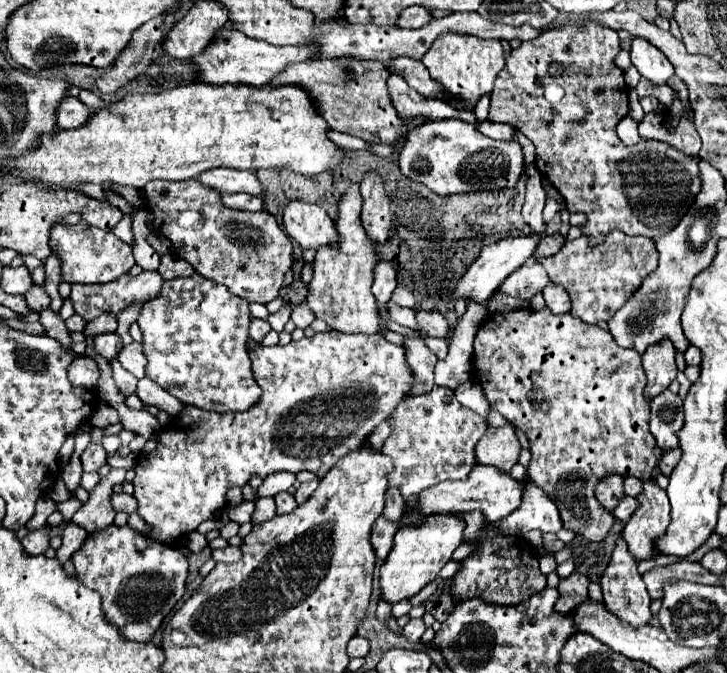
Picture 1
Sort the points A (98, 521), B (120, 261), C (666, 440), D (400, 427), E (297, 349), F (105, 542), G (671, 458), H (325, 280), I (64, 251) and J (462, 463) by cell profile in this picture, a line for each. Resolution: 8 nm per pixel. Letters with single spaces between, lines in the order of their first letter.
A
B I
C
D J
E
F
G
H

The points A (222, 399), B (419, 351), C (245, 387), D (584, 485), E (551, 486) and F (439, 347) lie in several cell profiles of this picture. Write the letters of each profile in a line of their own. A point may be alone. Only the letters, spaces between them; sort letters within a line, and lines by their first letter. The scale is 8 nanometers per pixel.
A C
B
D E
F

